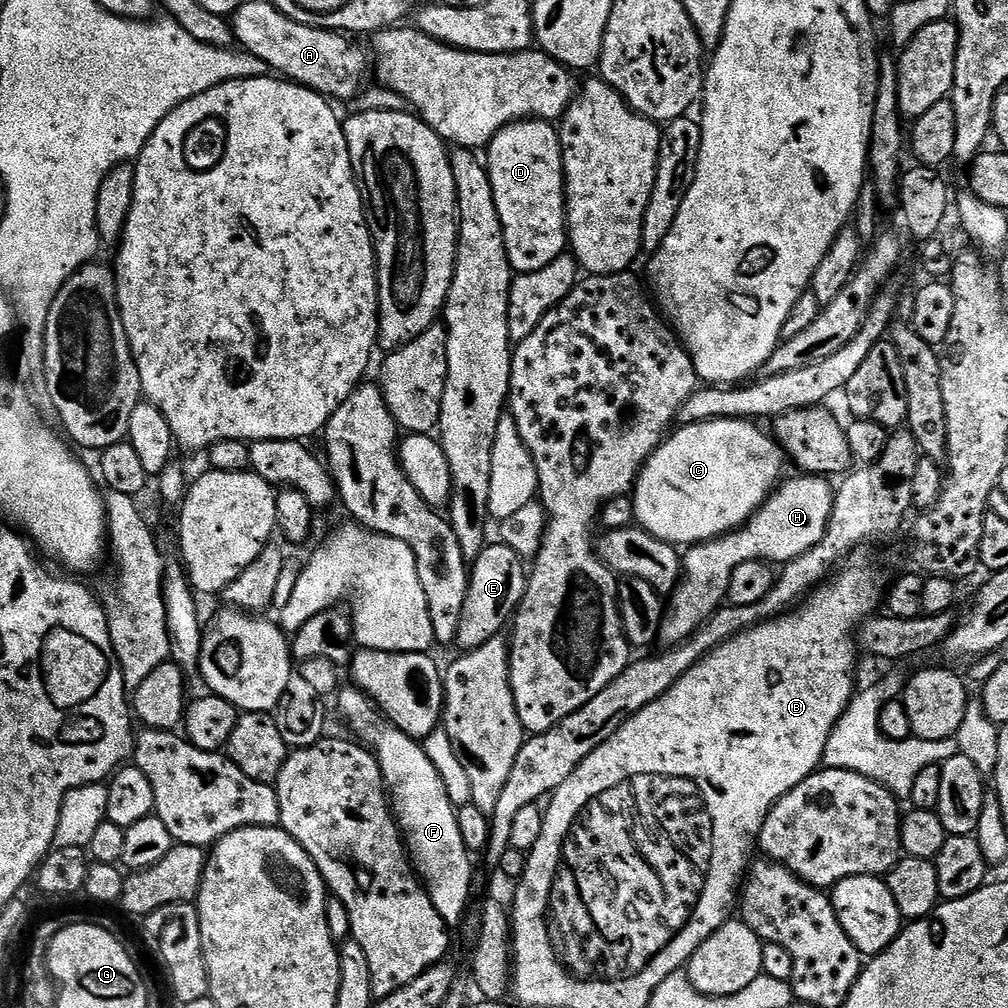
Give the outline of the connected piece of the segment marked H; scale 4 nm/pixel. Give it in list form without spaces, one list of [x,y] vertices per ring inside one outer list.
[[[820,474],[799,475],[793,480],[785,479],[747,524],[724,536],[691,545],[683,553],[680,583],[667,597],[660,618],[658,640],[661,645],[671,646],[689,640],[721,608],[728,594],[730,574],[734,574],[742,562],[763,560],[773,566],[785,565],[822,540],[832,513],[833,485],[828,485]]]

